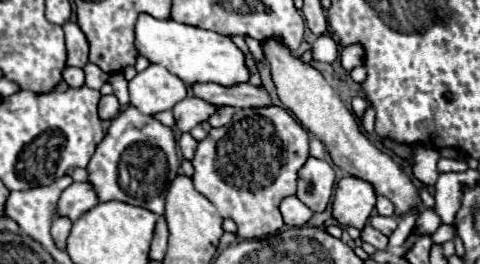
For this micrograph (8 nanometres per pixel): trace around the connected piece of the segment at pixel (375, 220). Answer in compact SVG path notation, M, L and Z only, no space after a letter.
M376 214L376 216L370 218L370 226L376 228L376 230L380 230L382 234L390 236L390 234L396 230L398 224L396 224L394 218L388 218L388 216L380 216L380 214Z

